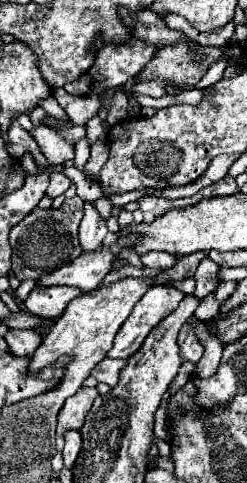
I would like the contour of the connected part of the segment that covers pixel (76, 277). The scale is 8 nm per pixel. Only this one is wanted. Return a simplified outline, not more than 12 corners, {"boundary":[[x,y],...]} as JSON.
{"boundary":[[135,236],[119,238],[111,248],[81,254],[45,274],[39,286],[97,288],[121,248]]}

